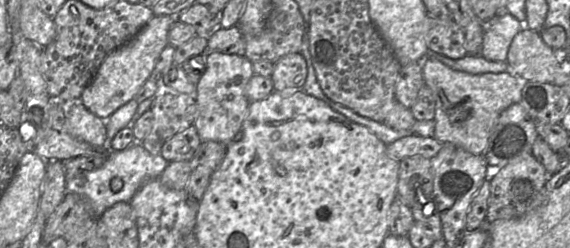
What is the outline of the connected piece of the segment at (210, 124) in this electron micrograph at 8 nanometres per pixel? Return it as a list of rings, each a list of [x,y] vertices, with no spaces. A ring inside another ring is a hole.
[[[208,51],[205,55],[205,70],[197,82],[195,91],[197,114],[194,120],[194,126],[202,142],[217,141],[228,145],[239,136],[248,112],[250,102],[246,97],[246,85],[254,75],[252,62],[245,56],[225,54],[217,51]]]

